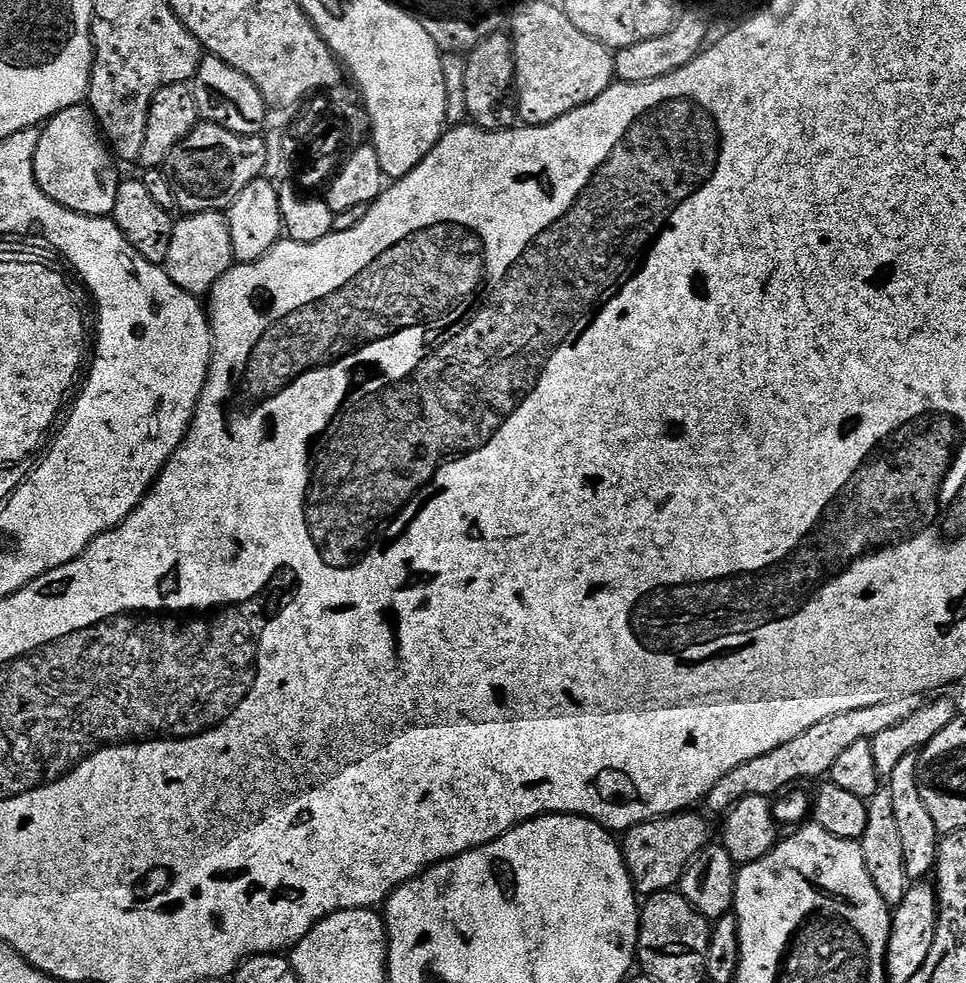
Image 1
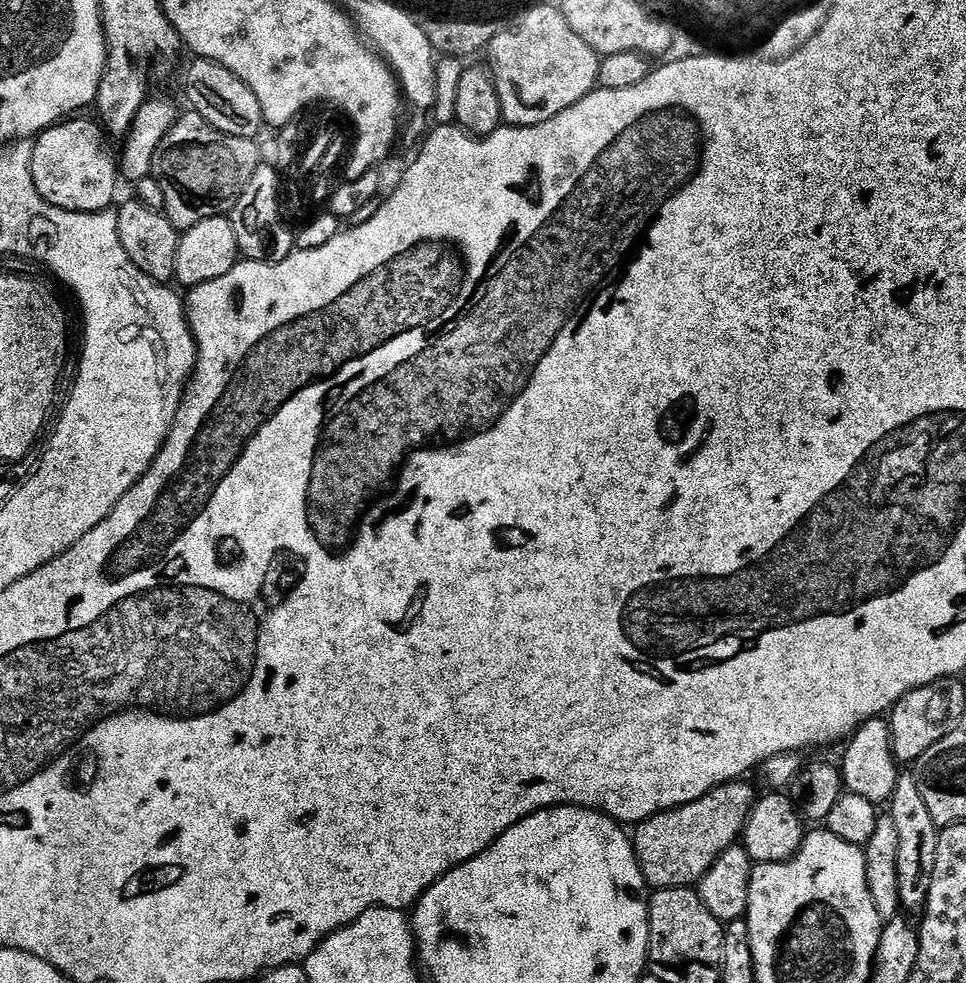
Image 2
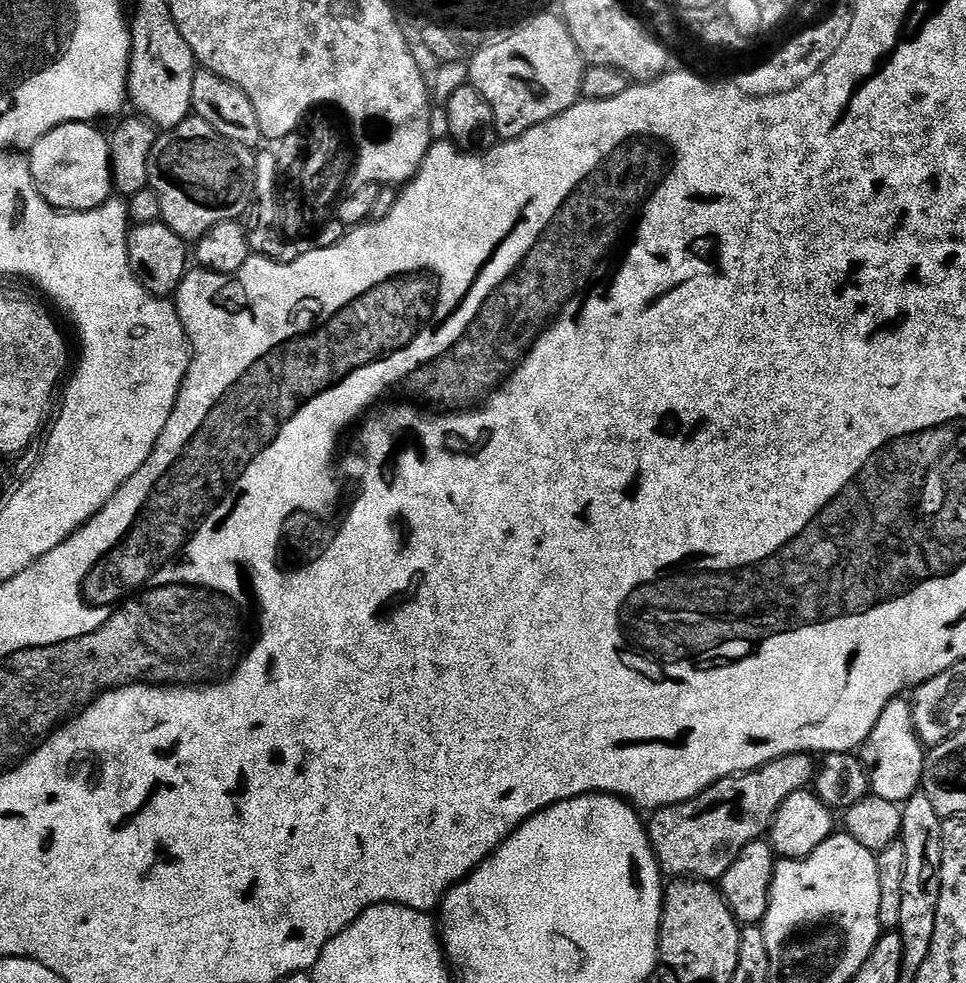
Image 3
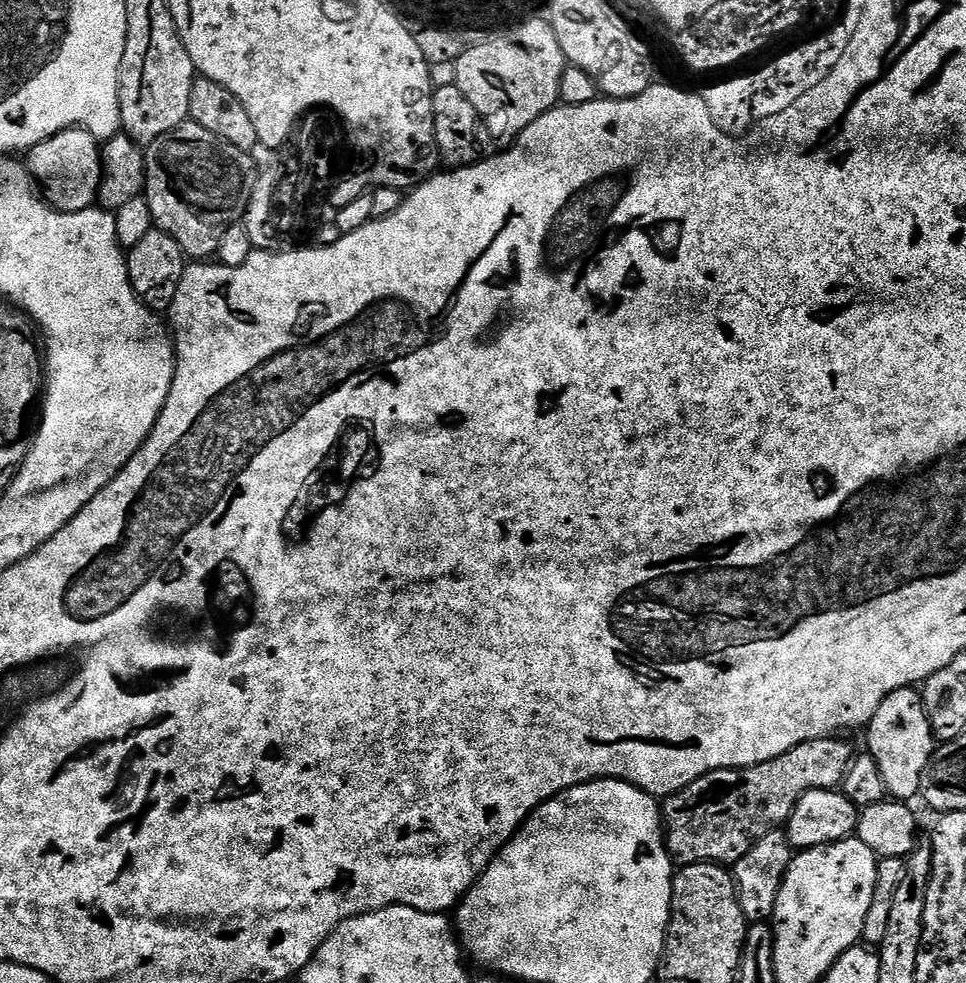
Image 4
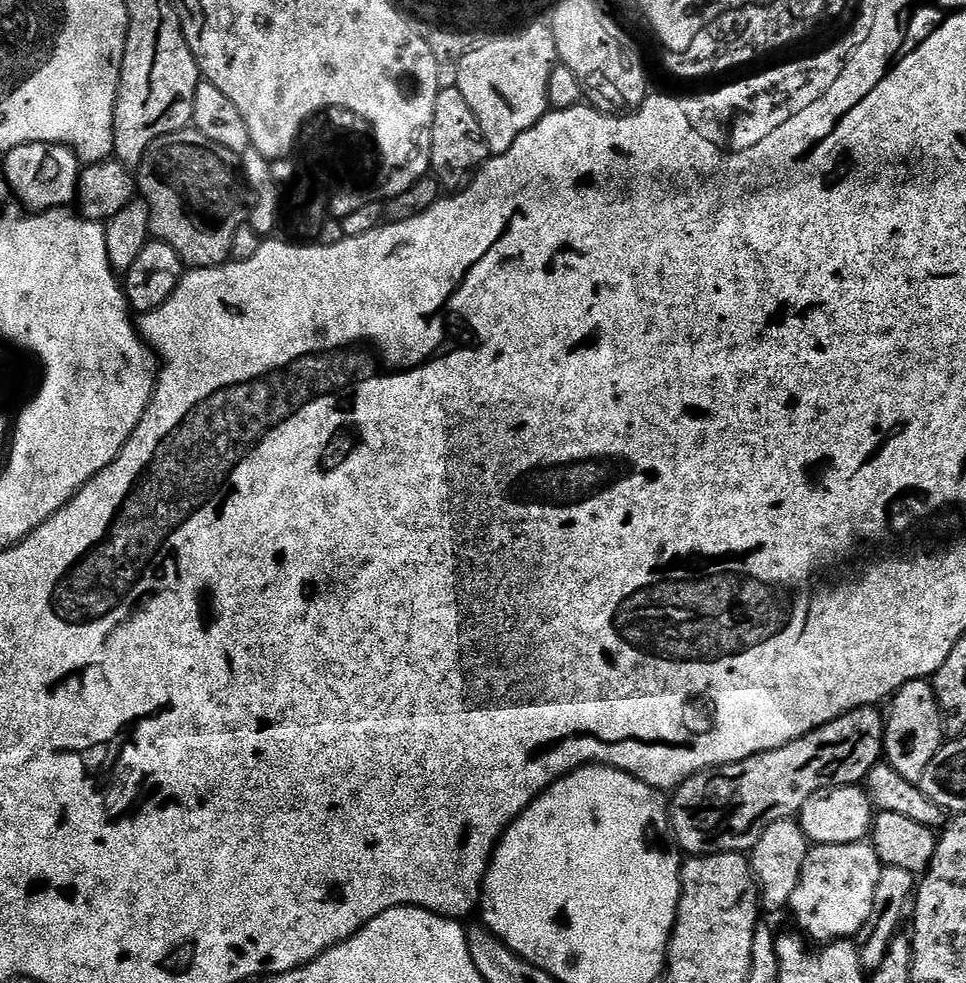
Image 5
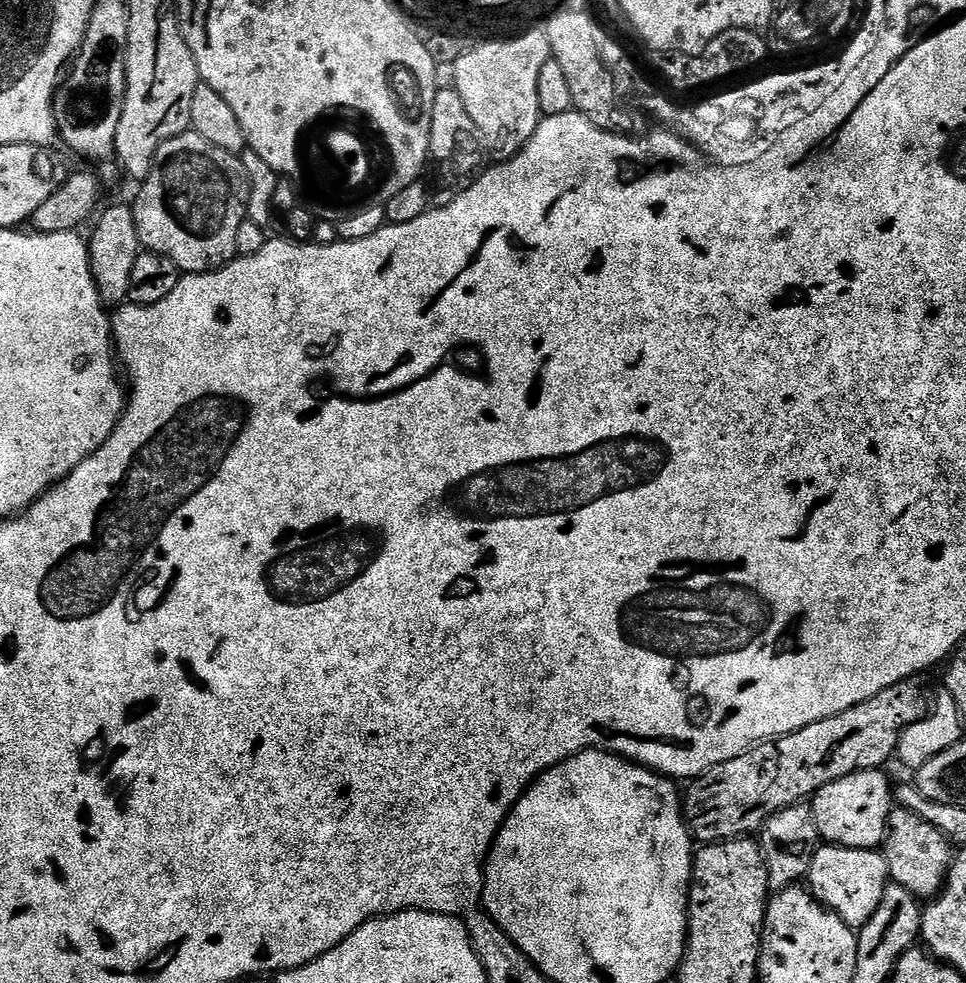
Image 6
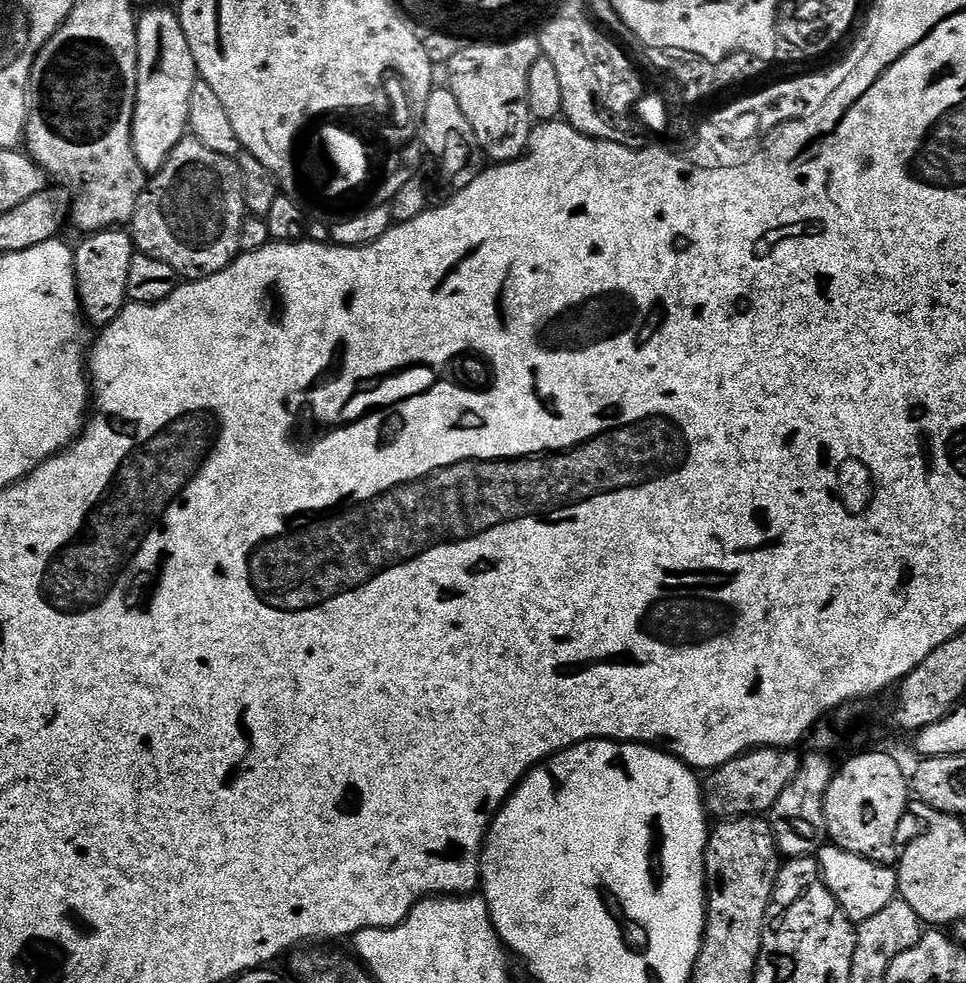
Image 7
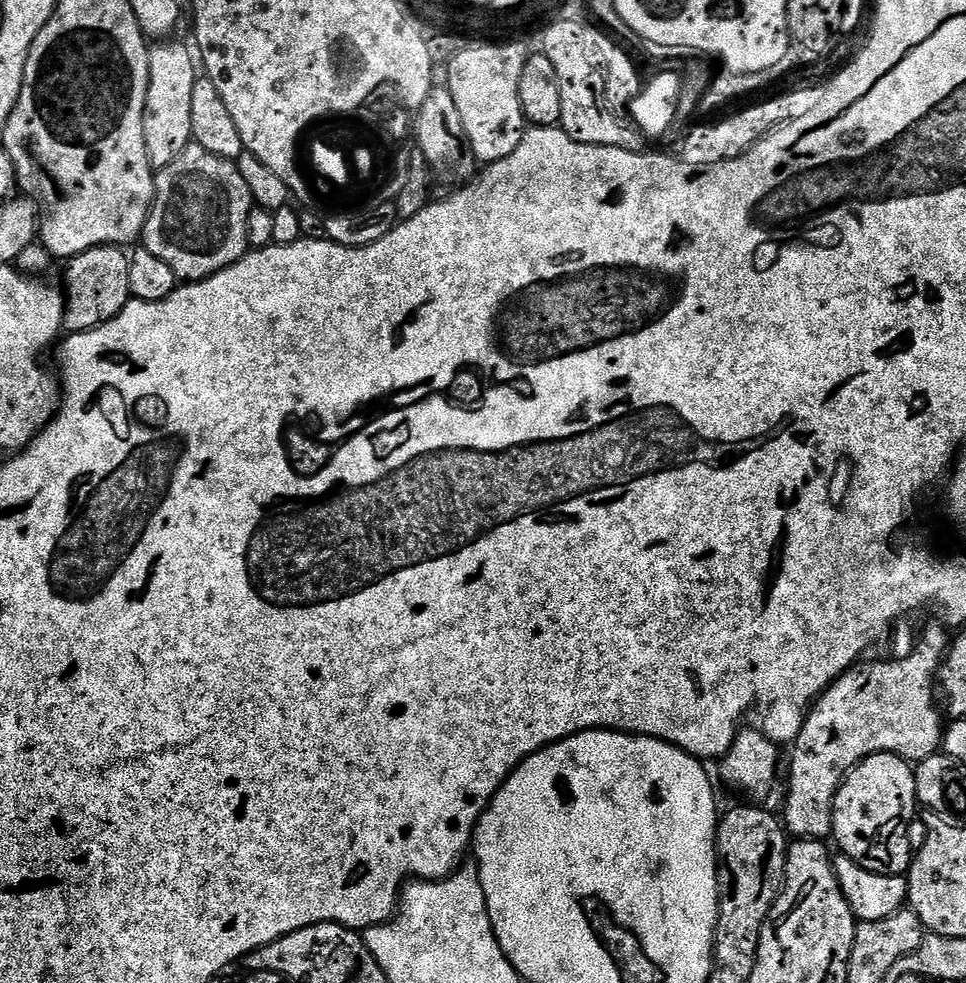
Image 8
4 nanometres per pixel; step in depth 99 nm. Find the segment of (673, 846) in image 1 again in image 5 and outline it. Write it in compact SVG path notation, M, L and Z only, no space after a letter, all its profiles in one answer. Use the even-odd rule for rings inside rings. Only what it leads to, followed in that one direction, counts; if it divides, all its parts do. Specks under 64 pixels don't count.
M879 707L855 708L853 712L847 712L844 716L823 724L821 728L815 728L810 734L786 746L769 752L759 752L745 760L724 764L721 768L710 768L697 776L691 776L670 796L670 832L674 840L676 836L675 843L679 851L689 857L713 856L719 852L751 853L752 847L760 841L764 831L774 822L793 819L810 798L810 794L867 781L870 769L881 763L884 756L885 723L885 713Z

